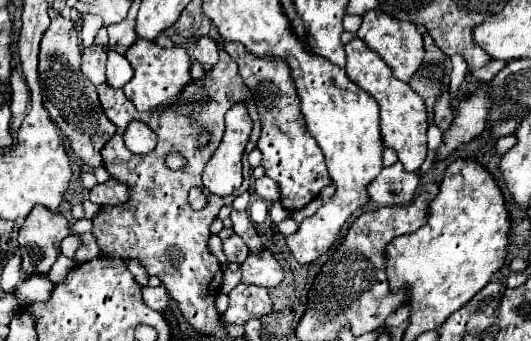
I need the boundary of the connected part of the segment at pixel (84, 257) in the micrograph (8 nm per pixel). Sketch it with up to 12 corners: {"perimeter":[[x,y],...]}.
{"perimeter":[[92,233],[80,235],[78,261],[100,257],[100,247]]}

